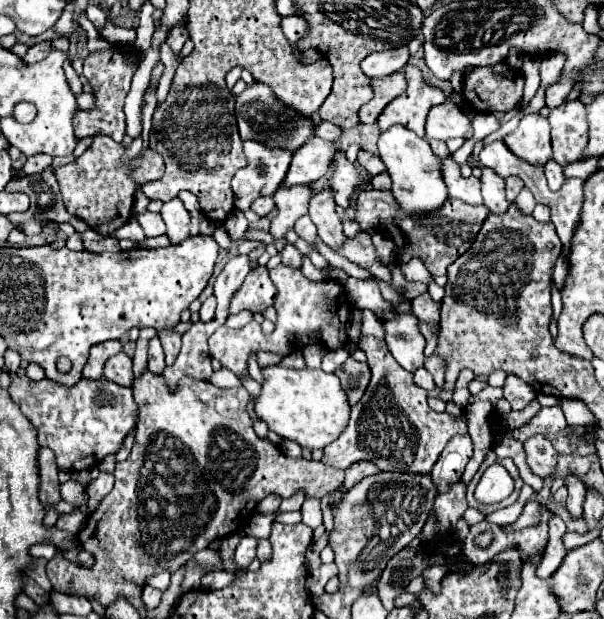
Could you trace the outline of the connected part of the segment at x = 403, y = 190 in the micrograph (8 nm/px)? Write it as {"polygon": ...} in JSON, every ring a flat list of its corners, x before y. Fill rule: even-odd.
{"polygon":[[392,126,380,134,378,150,392,178,392,196,396,202,400,202,404,214,424,218,428,212,436,212,438,206,448,200,448,188,442,180,442,160,430,150,430,144,424,138,412,134,404,126]]}

